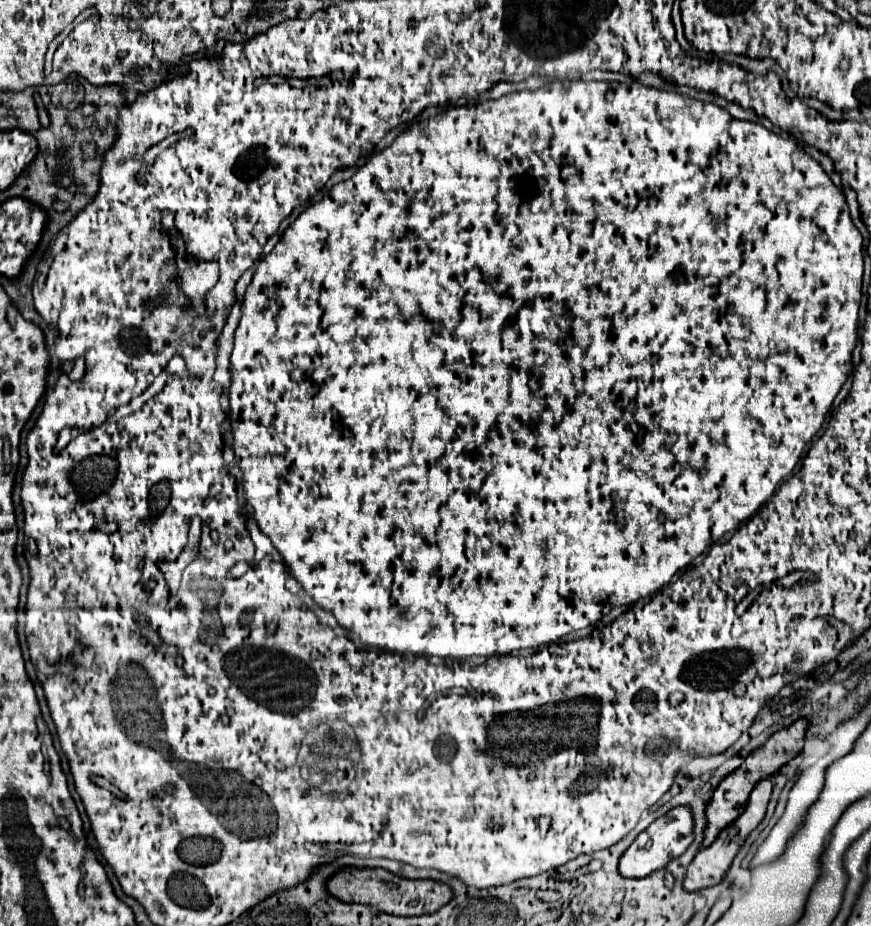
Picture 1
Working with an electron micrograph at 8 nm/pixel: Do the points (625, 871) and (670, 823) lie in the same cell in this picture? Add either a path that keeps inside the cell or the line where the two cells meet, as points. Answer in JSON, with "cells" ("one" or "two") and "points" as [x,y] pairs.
{"cells":"one","points":[[645,858]]}

